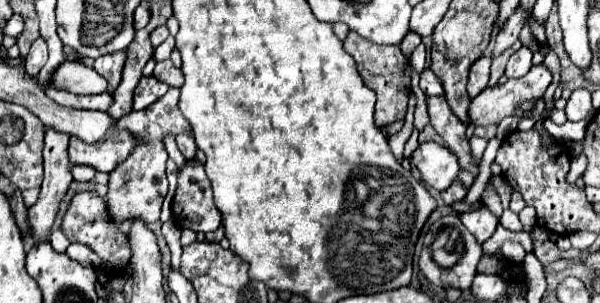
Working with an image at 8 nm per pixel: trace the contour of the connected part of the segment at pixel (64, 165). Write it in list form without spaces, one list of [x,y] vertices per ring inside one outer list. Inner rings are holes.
[[[47,127],[45,133],[45,179],[37,203],[29,209],[29,223],[39,241],[47,241],[47,233],[53,227],[55,213],[61,197],[65,195],[69,183],[73,181],[71,163],[67,157],[69,135]]]

